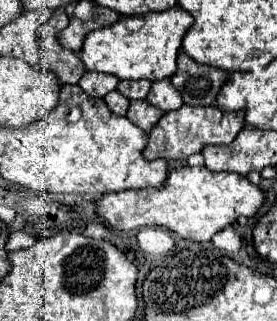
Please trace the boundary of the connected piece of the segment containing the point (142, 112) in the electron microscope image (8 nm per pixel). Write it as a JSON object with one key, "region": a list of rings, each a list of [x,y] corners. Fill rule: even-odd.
{"region":[[[131,101],[129,109],[127,109],[127,119],[133,121],[137,127],[141,127],[143,131],[151,131],[151,127],[161,119],[161,109],[149,105],[147,101]]]}

